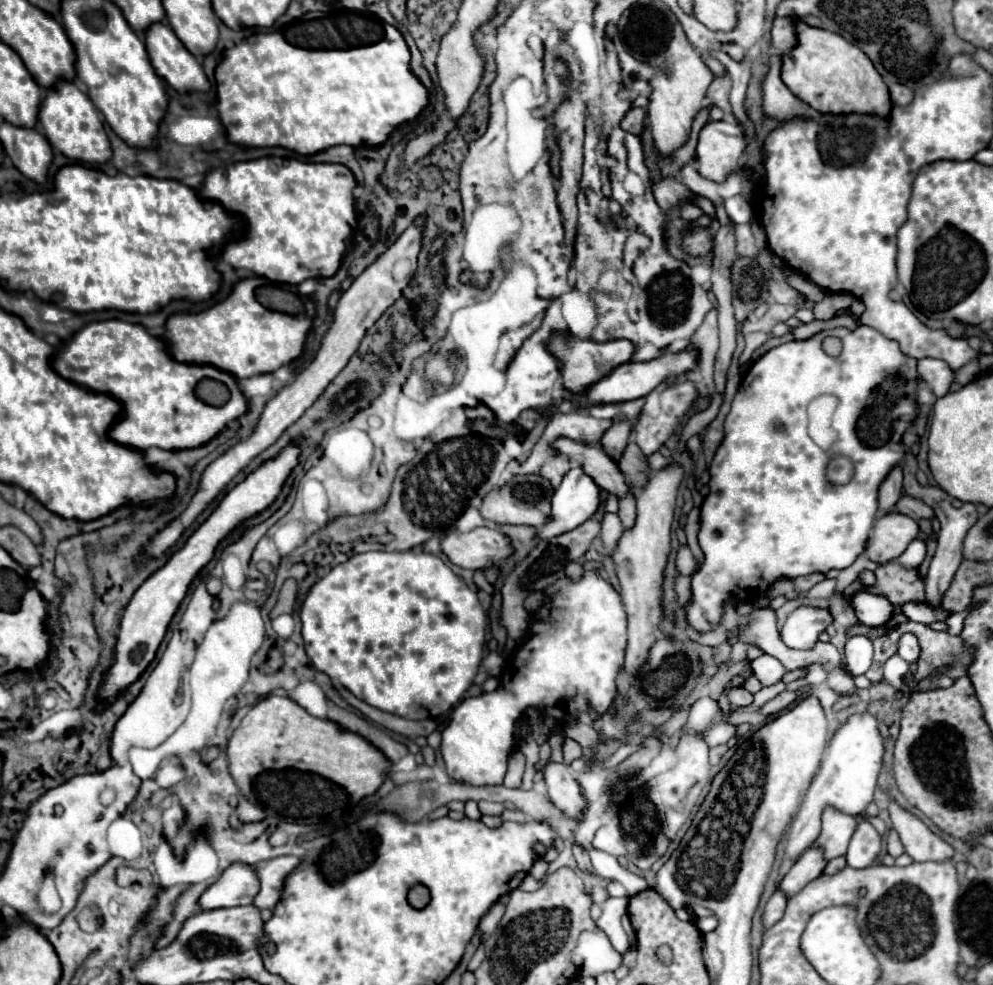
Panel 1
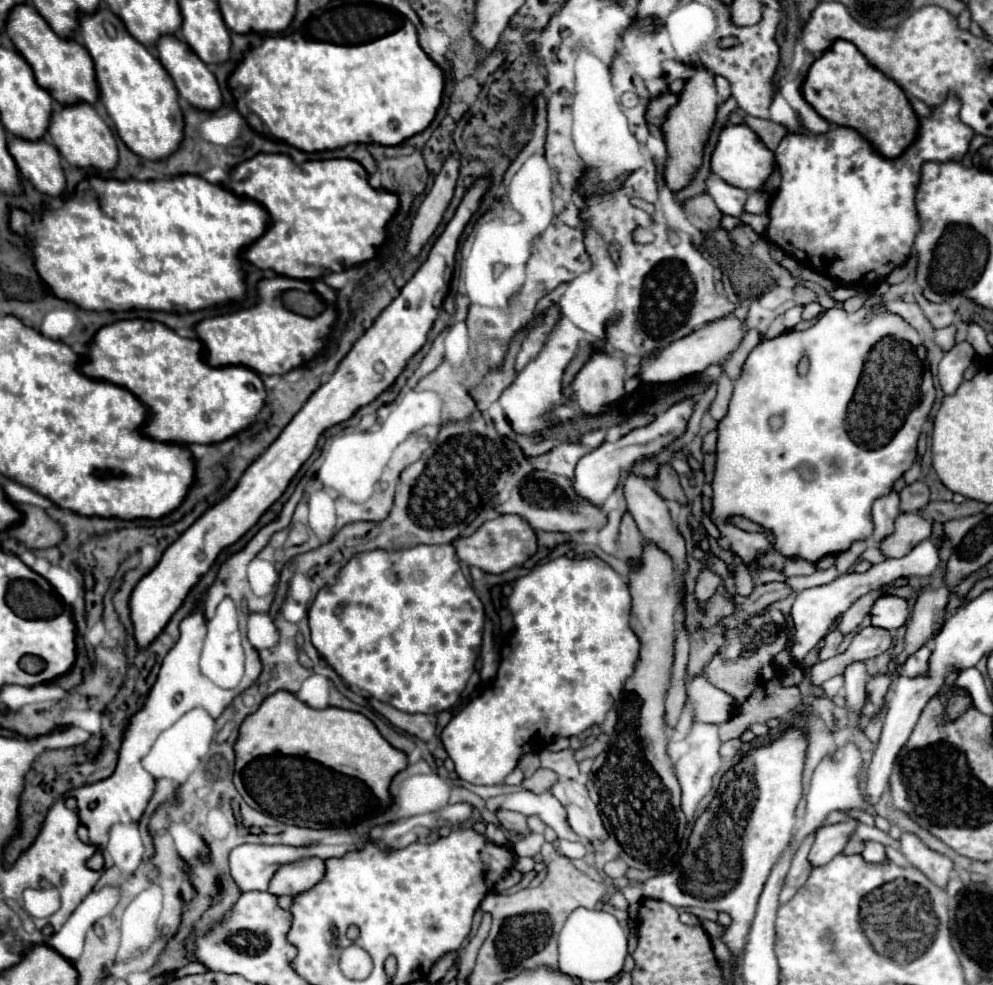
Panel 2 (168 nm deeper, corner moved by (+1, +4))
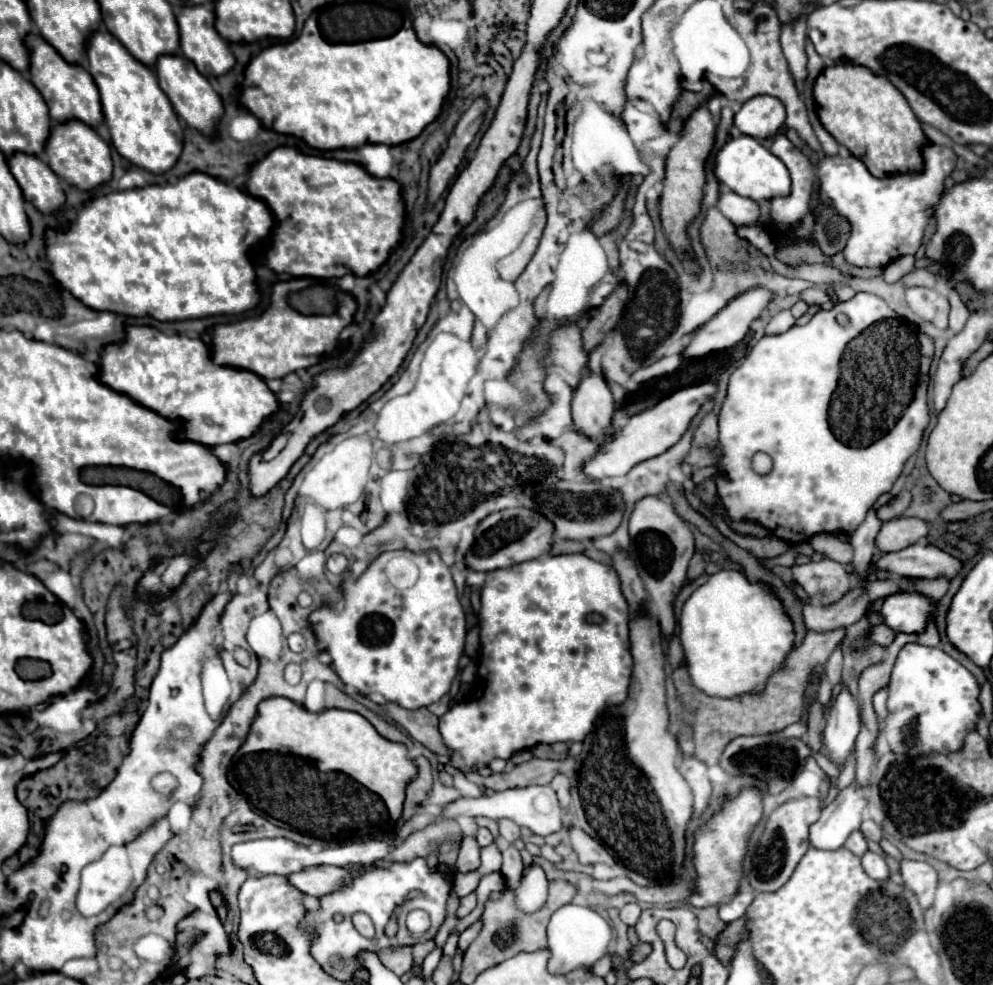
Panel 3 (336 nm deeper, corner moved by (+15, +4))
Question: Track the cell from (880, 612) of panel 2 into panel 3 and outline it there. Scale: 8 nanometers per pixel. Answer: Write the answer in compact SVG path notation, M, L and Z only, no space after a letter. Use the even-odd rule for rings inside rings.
M900 592L886 598L880 614L896 632L924 632L928 618L936 612L936 602L916 592Z

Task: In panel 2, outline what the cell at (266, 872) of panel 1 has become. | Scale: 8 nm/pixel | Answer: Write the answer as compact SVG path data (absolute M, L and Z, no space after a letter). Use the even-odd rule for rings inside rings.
M310 856L298 862L286 862L272 876L268 884L268 892L274 896L282 896L282 894L294 896L318 884L322 876L324 876L324 860L320 858Z

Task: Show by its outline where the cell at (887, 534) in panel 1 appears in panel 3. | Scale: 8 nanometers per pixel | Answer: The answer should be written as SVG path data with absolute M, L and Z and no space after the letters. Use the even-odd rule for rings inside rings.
M894 518L882 524L880 534L876 536L876 546L880 552L898 552L910 544L922 542L928 536L930 526L920 518Z

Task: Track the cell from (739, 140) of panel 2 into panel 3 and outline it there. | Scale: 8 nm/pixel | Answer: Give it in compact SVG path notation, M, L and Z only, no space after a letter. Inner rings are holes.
M738 136L732 138L716 156L716 168L714 168L718 180L728 186L732 192L750 198L750 200L772 200L778 196L790 194L790 174L782 160L778 160L766 146L762 146L760 140L752 136Z

